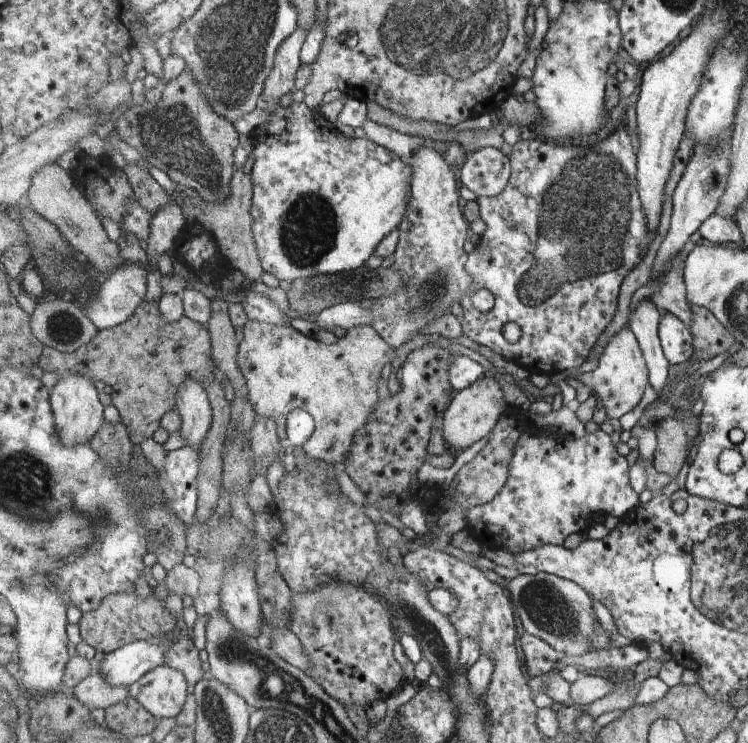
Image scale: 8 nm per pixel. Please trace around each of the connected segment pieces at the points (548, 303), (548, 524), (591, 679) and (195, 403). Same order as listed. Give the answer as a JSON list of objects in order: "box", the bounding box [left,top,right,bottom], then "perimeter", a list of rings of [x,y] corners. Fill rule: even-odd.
[{"box":[461,125,651,374],"perimeter":[[[621,125],[621,128],[618,127],[608,138],[591,146],[584,143],[558,145],[543,142],[539,138],[535,138],[535,140],[522,139],[512,148],[510,160],[512,176],[505,190],[498,196],[477,198],[481,210],[481,219],[486,223],[487,229],[481,238],[475,240],[475,248],[469,254],[469,260],[465,264],[465,270],[473,276],[473,287],[487,288],[489,292],[493,292],[497,302],[493,310],[481,312],[481,310],[475,308],[475,304],[471,302],[471,297],[469,295],[465,296],[462,301],[464,319],[461,325],[464,334],[471,341],[489,347],[491,351],[501,355],[506,361],[525,368],[530,374],[553,374],[563,370],[571,370],[571,368],[579,368],[583,362],[588,360],[587,358],[591,354],[593,346],[597,344],[599,336],[605,332],[605,328],[611,324],[613,316],[617,314],[621,284],[625,282],[629,272],[633,272],[633,269],[639,266],[639,262],[645,255],[647,244],[651,242],[649,222],[647,222],[647,216],[645,216],[645,210],[643,210],[643,204],[641,204],[641,198],[639,198],[639,190],[637,190],[637,155],[633,152],[631,134]],[[508,322],[517,324],[521,329],[521,336],[515,343],[507,342],[505,336],[503,336],[505,324]]]},{"box":[481,429,640,556],"perimeter":[[[544,429],[541,434],[525,433],[515,448],[507,484],[501,494],[485,506],[485,512],[481,508],[481,528],[485,528],[501,548],[514,556],[547,544],[565,544],[571,534],[586,534],[595,524],[597,515],[613,516],[619,520],[640,505],[640,495],[629,482],[629,466],[627,458],[621,456],[613,444],[613,438],[602,430],[583,438],[549,429]]]},{"box":[571,675,615,709],"perimeter":[[[580,675],[572,684],[571,697],[578,708],[585,709],[597,700],[603,699],[614,691],[615,684],[611,680],[599,676]]]},{"box":[176,380,215,452],"perimeter":[[[188,380],[180,388],[176,404],[183,420],[179,430],[183,448],[191,446],[197,452],[205,451],[205,443],[215,420],[208,392],[197,380]]]}]

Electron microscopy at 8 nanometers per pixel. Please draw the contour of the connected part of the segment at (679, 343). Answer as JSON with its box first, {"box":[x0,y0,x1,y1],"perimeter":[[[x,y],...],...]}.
{"box":[660,313,695,366],"perimeter":[[[666,313],[660,325],[660,338],[666,358],[672,366],[679,366],[695,354],[694,335],[681,318]]]}

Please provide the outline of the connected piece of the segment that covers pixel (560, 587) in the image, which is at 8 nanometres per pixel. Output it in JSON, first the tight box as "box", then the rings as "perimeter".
{"box":[506,572,598,658],"perimeter":[[[543,572],[537,575],[519,574],[506,583],[526,633],[543,638],[561,655],[585,658],[593,652],[593,636],[598,620],[593,608],[594,598],[584,587]]]}

